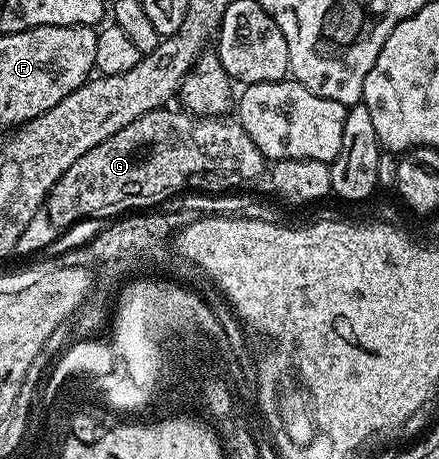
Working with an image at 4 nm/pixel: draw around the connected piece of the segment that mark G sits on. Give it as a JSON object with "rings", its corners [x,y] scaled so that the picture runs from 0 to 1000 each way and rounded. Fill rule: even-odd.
{"rings":[[[371,231],[351,244],[310,257],[282,283],[255,292],[228,318],[200,327],[123,399],[114,420],[105,425],[100,468],[123,488],[125,499],[141,501],[175,479],[232,479],[239,471],[269,475],[308,458],[342,458],[367,436],[378,436],[394,423],[396,410],[415,410],[440,383],[460,383],[467,375],[490,375],[506,392],[526,392],[533,401],[560,401],[588,381],[604,377],[610,351],[597,329],[565,301],[549,270],[533,257],[503,253],[444,253],[421,240],[385,244],[385,233]]]}

